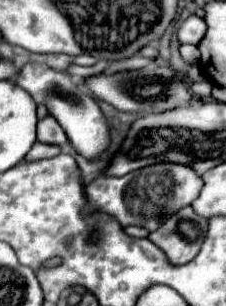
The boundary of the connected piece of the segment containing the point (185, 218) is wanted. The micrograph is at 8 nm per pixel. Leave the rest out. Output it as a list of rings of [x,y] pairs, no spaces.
[[[184,207],[168,217],[156,231],[148,235],[156,243],[170,263],[182,265],[194,259],[208,233],[208,219],[200,217],[192,207]]]

